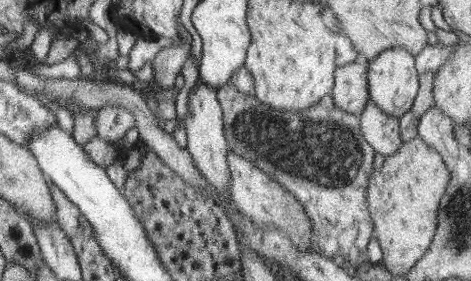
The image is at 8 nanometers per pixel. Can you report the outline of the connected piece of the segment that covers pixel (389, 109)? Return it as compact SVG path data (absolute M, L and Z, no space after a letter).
M396 47L382 51L377 58L368 61L369 98L390 117L399 119L412 108L418 94L418 72L414 68L414 55L405 48Z

